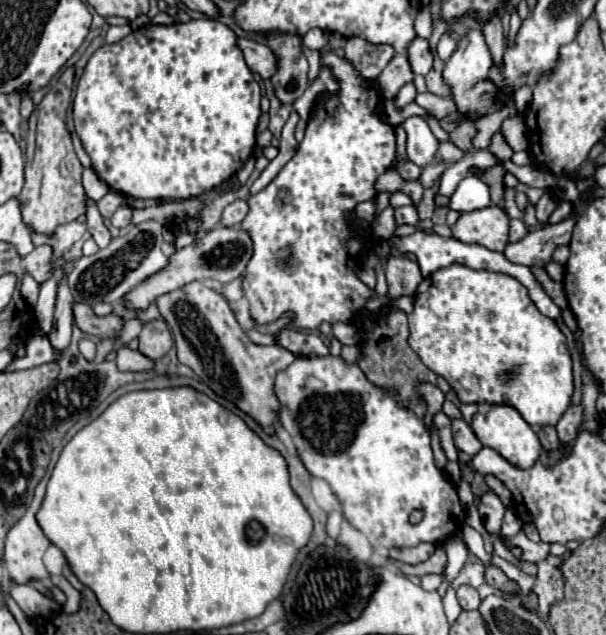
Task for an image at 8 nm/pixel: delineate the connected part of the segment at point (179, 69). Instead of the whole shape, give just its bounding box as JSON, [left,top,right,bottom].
[74,20,262,200]

